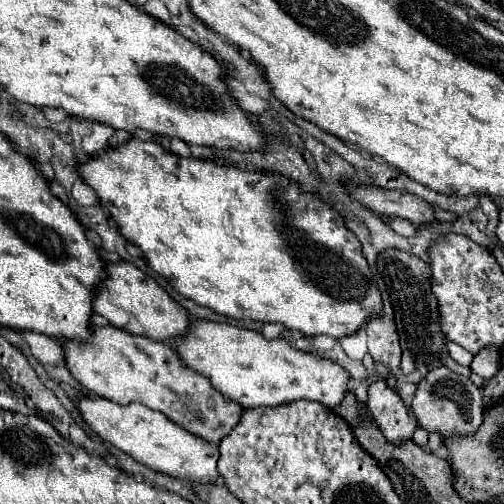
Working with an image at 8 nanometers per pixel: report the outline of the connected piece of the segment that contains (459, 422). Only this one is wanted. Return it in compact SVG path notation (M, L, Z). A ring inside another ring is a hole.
M445 365L431 369L427 377L417 385L411 411L415 413L419 427L423 427L429 433L439 433L441 439L449 439L455 435L469 437L483 423L483 401L479 387L475 387L471 379L453 373Z

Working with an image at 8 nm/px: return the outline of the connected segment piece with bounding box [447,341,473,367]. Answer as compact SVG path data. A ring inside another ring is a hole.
M447 341L447 349L449 349L449 355L451 355L459 365L463 365L463 367L469 367L469 365L471 365L473 355L471 355L467 349L455 345L453 341Z

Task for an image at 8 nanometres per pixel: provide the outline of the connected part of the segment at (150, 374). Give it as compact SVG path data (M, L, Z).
M111 325L93 327L93 331L95 331L95 337L91 341L79 341L79 339L61 341L63 349L65 349L65 361L67 361L69 371L85 389L97 393L103 399L111 399L119 405L143 403L151 409L165 413L173 423L181 425L189 433L199 435L207 441L215 441L215 443L219 443L225 435L229 435L229 431L241 421L245 409L239 403L235 403L233 399L225 399L225 395L221 391L217 391L205 375L195 373L189 365L185 365L185 361L179 357L177 351L165 351L165 343L159 343L159 341L153 341L147 337L137 337L137 335L131 335L131 333L111 327Z

